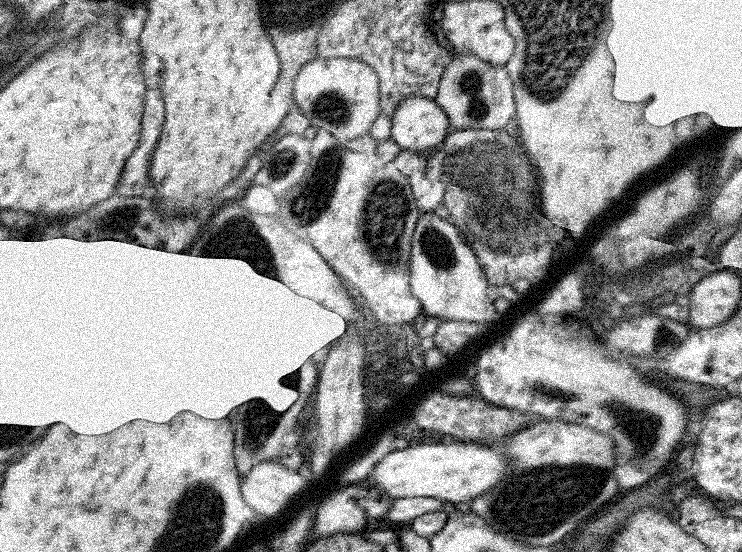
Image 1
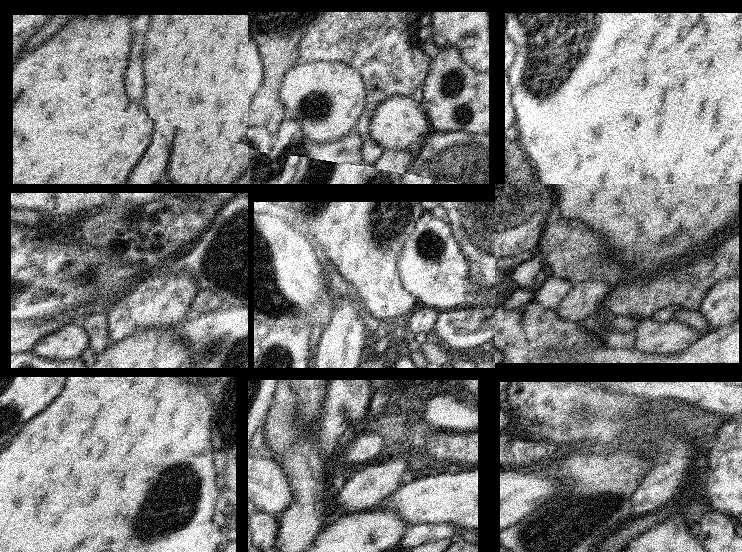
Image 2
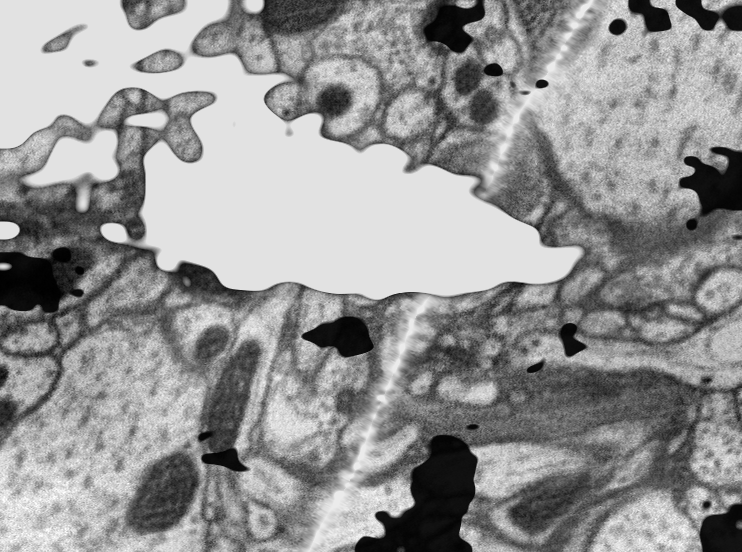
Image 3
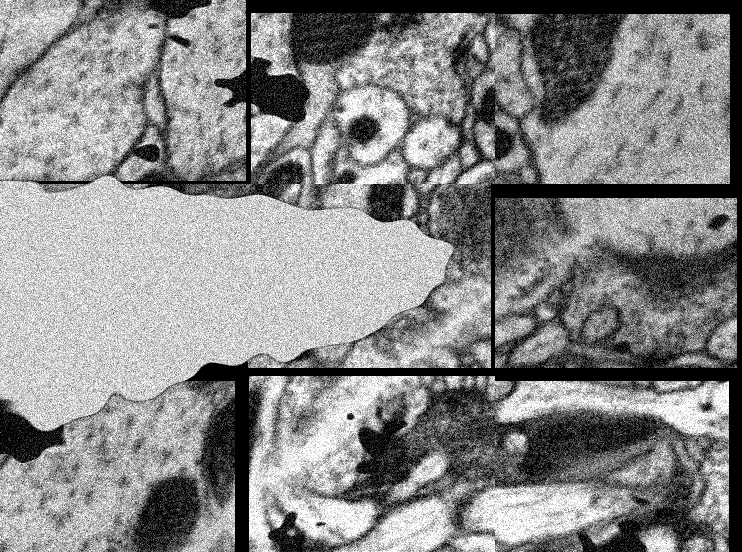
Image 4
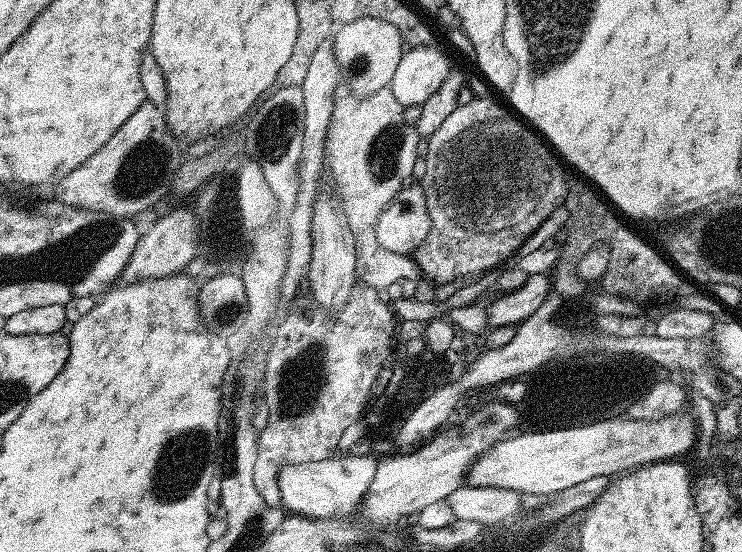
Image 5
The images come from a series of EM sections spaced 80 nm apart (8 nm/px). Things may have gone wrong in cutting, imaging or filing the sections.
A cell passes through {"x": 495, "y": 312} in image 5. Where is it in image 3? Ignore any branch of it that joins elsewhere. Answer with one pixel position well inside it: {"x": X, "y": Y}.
{"x": 543, "y": 290}

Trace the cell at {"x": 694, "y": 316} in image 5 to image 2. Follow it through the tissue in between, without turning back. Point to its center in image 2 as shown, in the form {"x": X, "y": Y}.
{"x": 672, "y": 337}

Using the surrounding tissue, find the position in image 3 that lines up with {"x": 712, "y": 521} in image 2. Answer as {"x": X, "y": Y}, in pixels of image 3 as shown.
{"x": 697, "y": 496}

